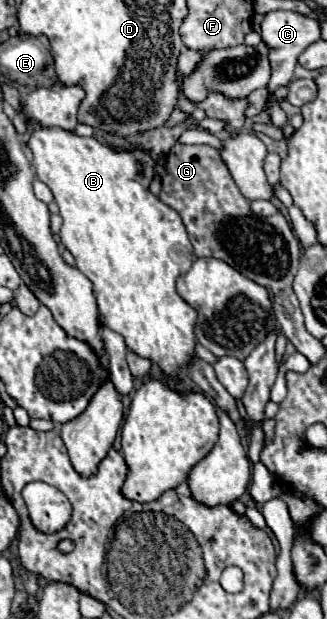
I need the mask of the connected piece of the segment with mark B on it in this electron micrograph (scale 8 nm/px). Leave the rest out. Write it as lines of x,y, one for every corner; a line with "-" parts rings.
62,128
34,130
28,146
34,156
36,176
52,190
60,208
64,220
62,244
74,254
76,268
92,280
106,326
124,336
128,350
156,362
166,376
176,378
196,358
196,310
176,292
176,280
190,270
194,252
178,212
148,190
156,162
148,152
116,152
94,138
82,138

